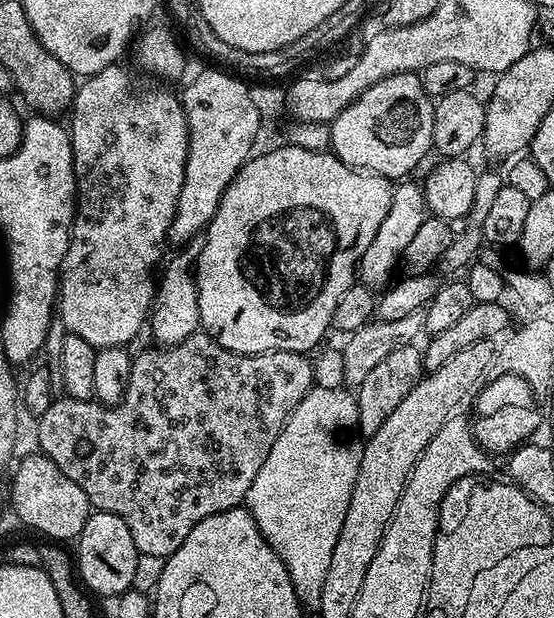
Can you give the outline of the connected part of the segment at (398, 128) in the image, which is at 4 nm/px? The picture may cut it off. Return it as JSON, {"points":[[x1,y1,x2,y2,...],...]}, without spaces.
{"points":[[406,71,389,75,369,85,369,89,365,89,347,107,341,109,335,119,331,120,330,150,345,165,372,175,384,175,386,179,392,181,399,181,410,176,407,174,426,157,427,151,432,150,434,116,435,104,431,96,425,93,418,74]]}

